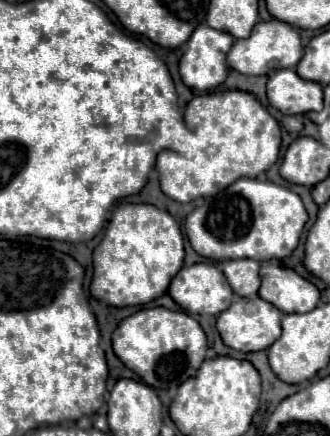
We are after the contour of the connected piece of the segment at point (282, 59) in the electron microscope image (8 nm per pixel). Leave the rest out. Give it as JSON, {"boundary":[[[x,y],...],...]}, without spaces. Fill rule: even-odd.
{"boundary":[[[270,20],[270,22],[258,22],[250,38],[234,42],[228,54],[228,66],[240,74],[260,76],[260,74],[266,74],[270,68],[296,68],[302,54],[304,54],[304,48],[300,44],[298,30],[280,20]]]}

